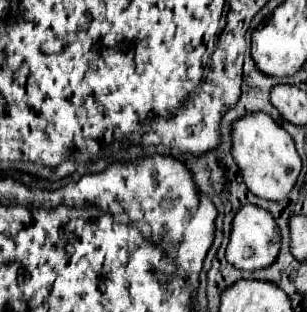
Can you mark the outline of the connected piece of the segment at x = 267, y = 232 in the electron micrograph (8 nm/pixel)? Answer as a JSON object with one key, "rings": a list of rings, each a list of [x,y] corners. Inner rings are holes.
{"rings":[[[253,204],[241,206],[241,210],[233,218],[233,230],[227,246],[227,262],[239,270],[253,272],[253,270],[271,266],[279,256],[279,248],[281,248],[281,232],[279,232],[277,220],[259,206],[253,206]]]}

